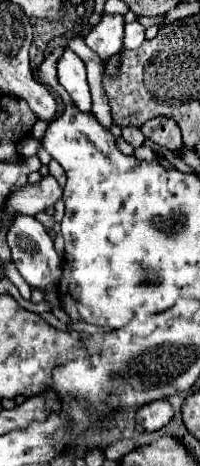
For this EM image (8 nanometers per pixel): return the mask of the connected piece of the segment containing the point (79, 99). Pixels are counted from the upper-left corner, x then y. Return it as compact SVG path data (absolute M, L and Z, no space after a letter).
M65 50L65 54L57 64L57 76L59 76L59 84L69 92L75 106L83 112L91 112L92 99L87 84L85 62L71 50Z

